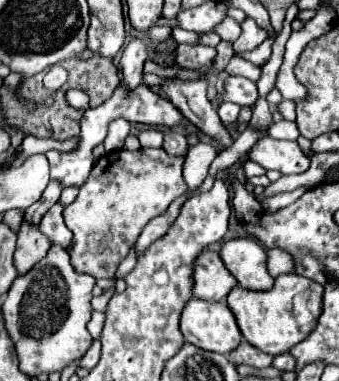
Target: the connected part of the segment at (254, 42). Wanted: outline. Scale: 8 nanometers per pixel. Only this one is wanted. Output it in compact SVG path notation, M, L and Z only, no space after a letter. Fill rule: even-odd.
M245 17L241 27L243 27L243 31L241 31L239 39L233 43L235 51L249 51L249 49L255 49L261 41L265 41L265 31L259 29L255 25L255 21L251 21L251 17Z

